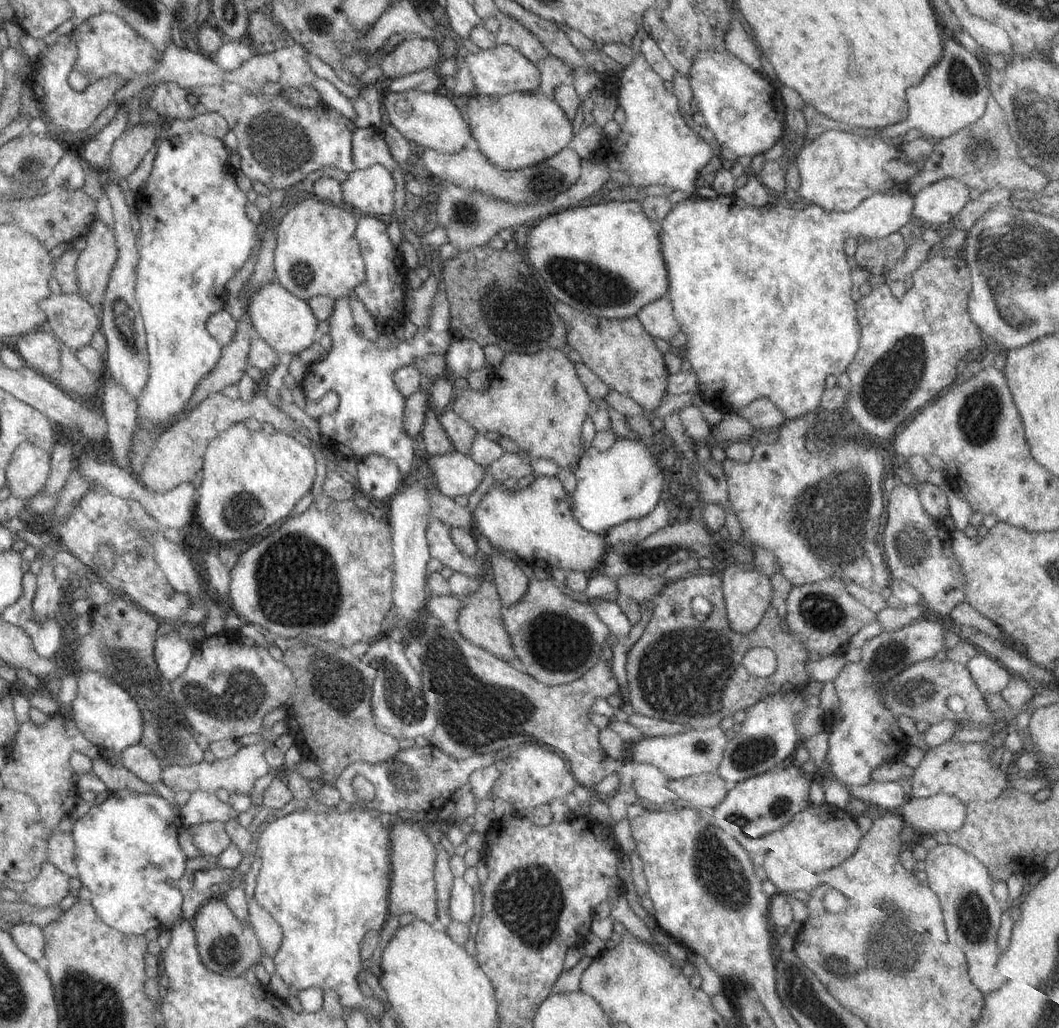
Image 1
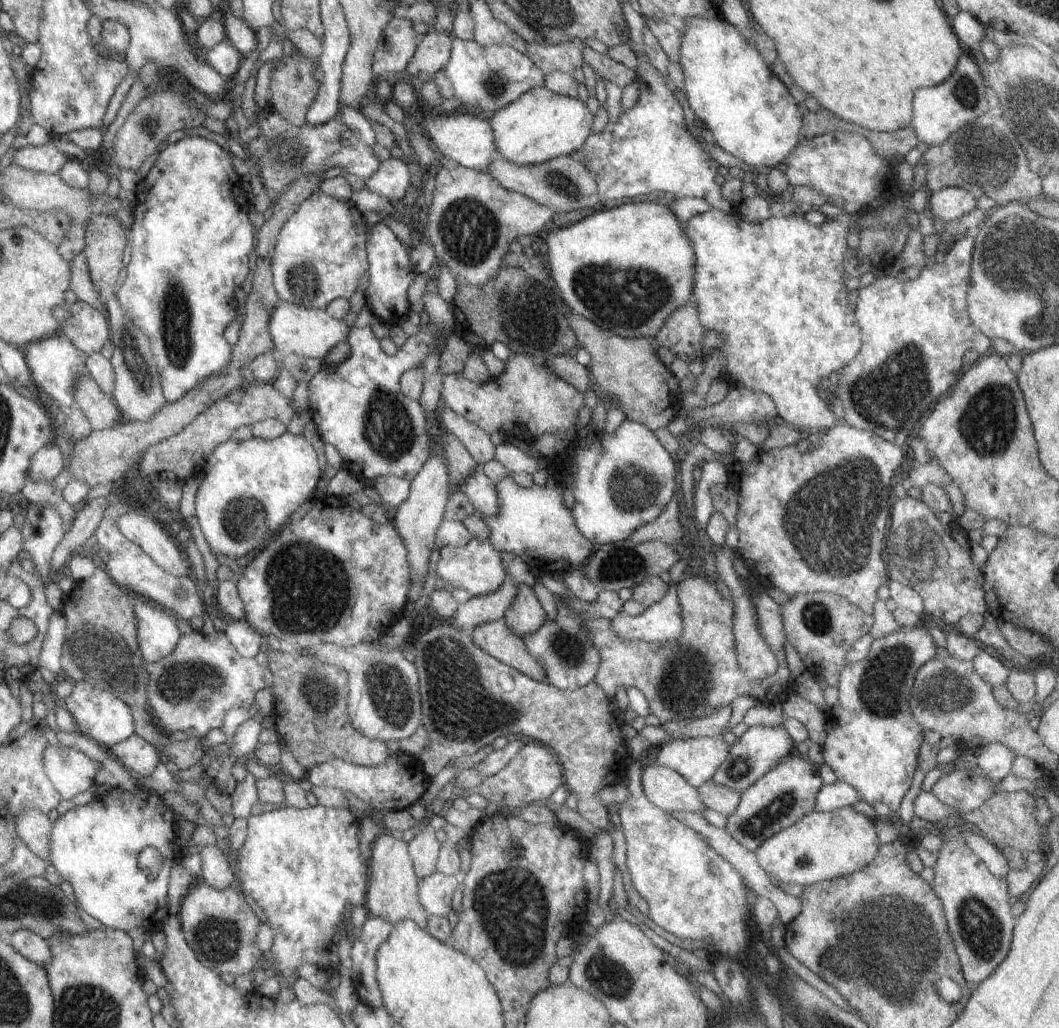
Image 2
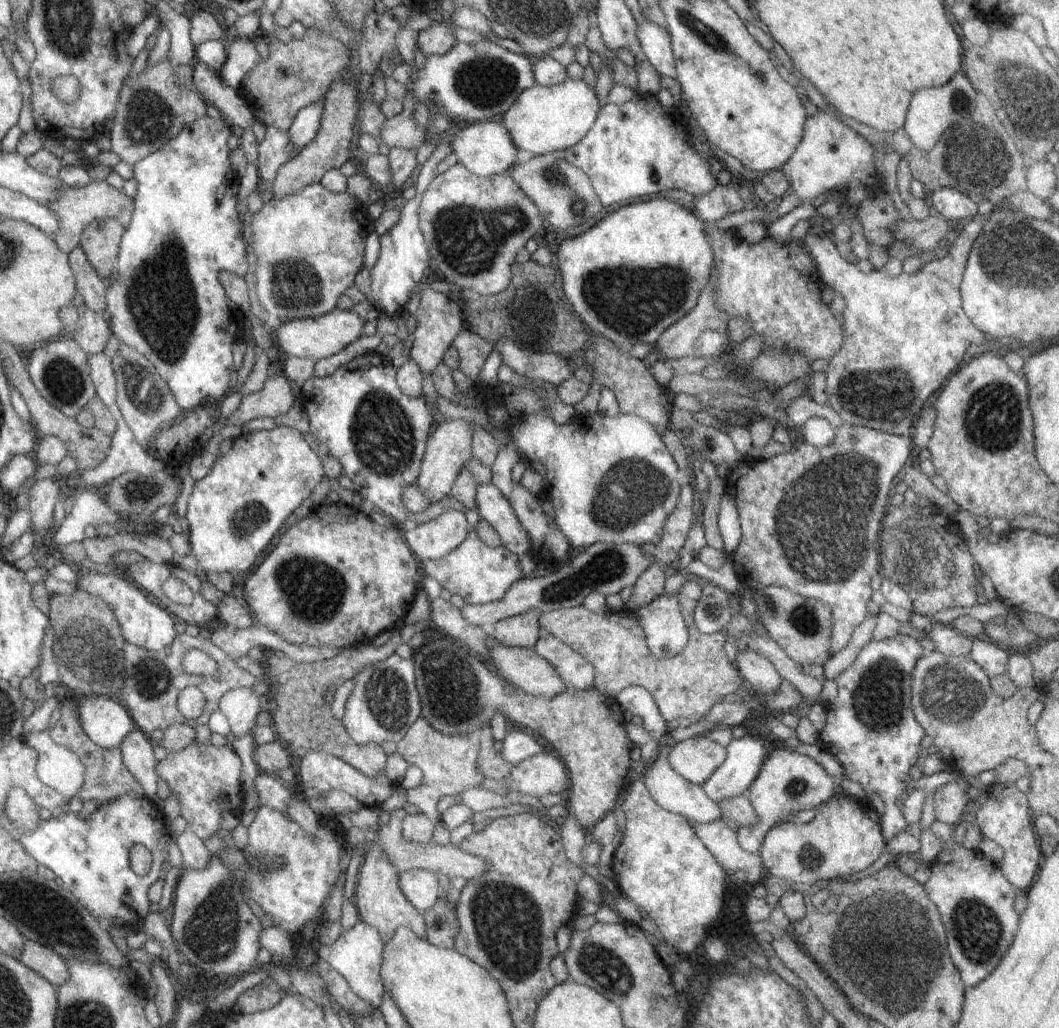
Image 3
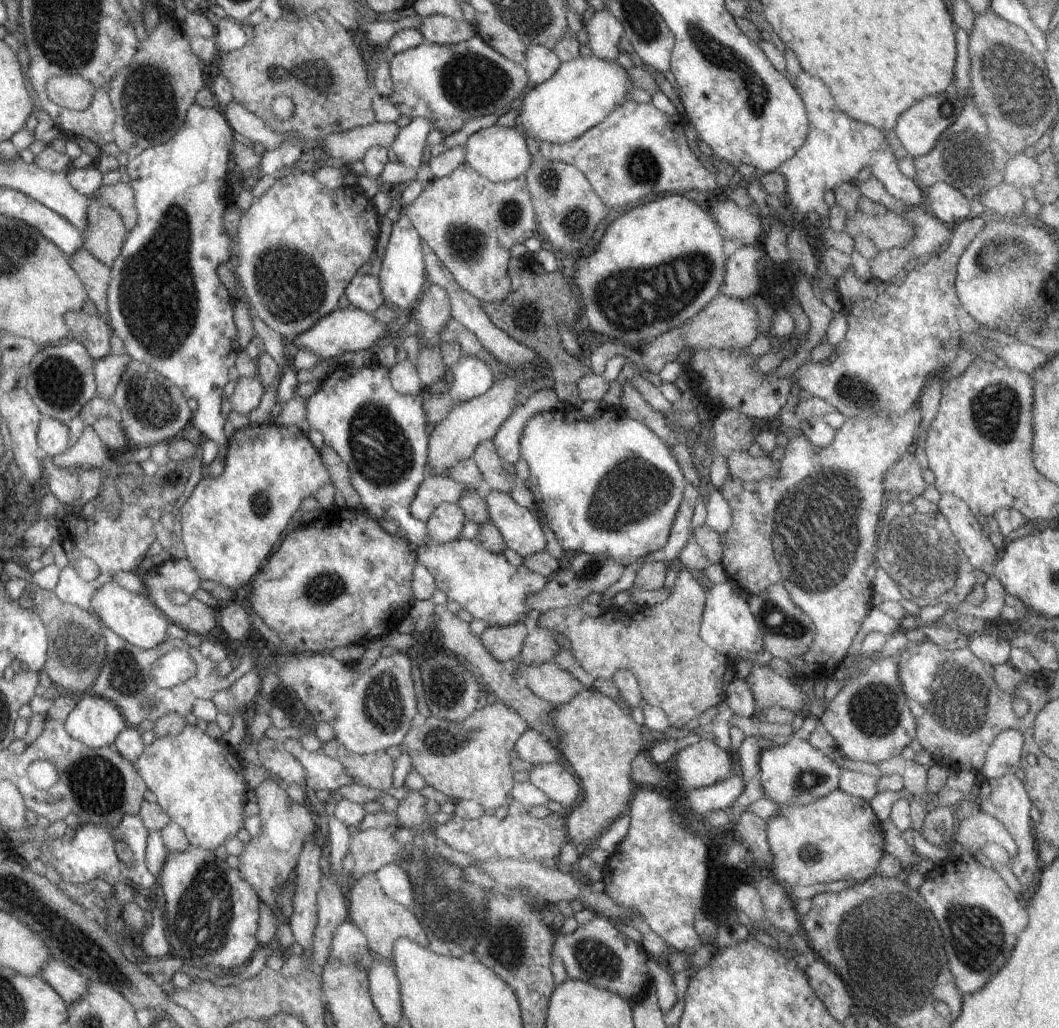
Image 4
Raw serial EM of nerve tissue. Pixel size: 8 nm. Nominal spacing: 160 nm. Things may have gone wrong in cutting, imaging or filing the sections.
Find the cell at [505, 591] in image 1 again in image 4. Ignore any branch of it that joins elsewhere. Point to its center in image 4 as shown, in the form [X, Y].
[504, 642]

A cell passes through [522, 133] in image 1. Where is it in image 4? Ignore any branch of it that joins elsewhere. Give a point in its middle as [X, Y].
[582, 94]

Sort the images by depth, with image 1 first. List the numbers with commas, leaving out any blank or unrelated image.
1, 2, 3, 4

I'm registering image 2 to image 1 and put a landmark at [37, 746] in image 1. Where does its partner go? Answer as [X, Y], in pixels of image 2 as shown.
[29, 742]

